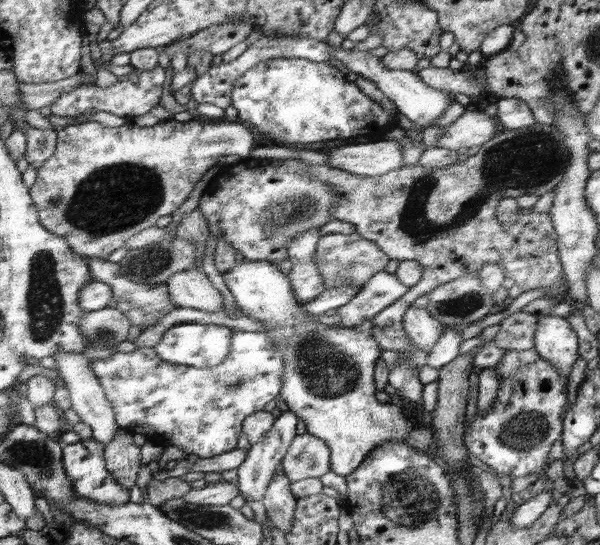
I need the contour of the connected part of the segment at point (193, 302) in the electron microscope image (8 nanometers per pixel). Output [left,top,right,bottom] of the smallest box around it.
[166,269,224,312]

